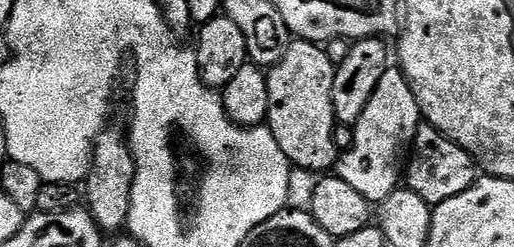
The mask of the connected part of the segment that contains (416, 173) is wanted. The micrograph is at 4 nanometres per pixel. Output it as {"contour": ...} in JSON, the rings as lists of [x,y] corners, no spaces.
{"contour":[[[421,124],[414,134],[411,153],[407,158],[407,189],[415,192],[415,196],[423,196],[428,206],[443,204],[443,200],[451,200],[451,196],[459,196],[459,192],[467,192],[479,177],[479,167],[473,157],[459,144],[455,144],[443,132],[434,126]]]}

